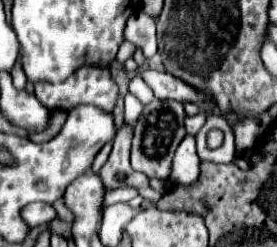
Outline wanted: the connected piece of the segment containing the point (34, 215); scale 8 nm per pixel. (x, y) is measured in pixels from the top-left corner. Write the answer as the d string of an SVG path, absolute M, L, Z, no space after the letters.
M35 202L35 204L29 204L27 208L23 208L23 220L27 220L27 224L31 228L35 226L43 226L43 224L49 224L57 218L57 212L51 204L43 204L43 202Z

